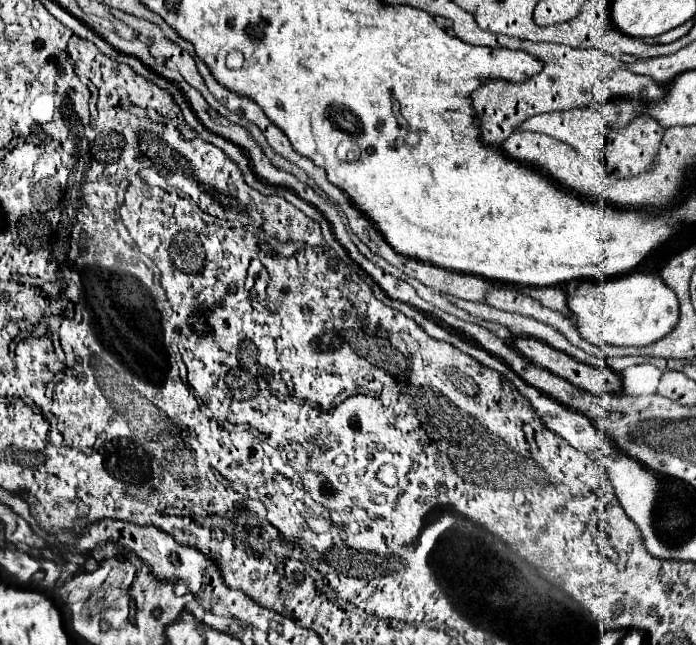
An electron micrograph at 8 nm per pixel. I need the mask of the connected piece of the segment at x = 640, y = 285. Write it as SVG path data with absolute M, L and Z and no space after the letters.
M628 273L604 281L580 281L572 297L568 297L568 309L582 339L600 347L644 347L656 343L676 327L680 315L674 291L658 275L646 273Z

